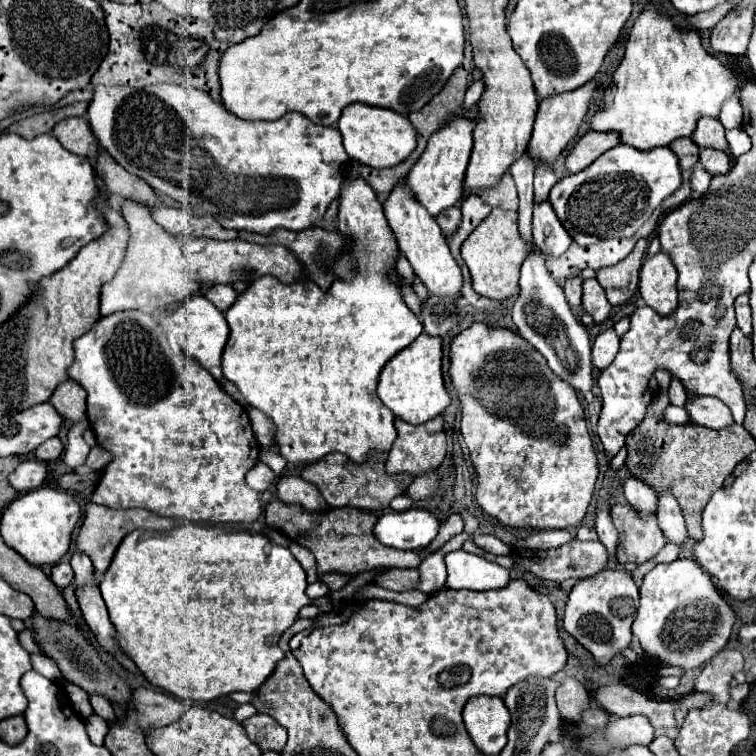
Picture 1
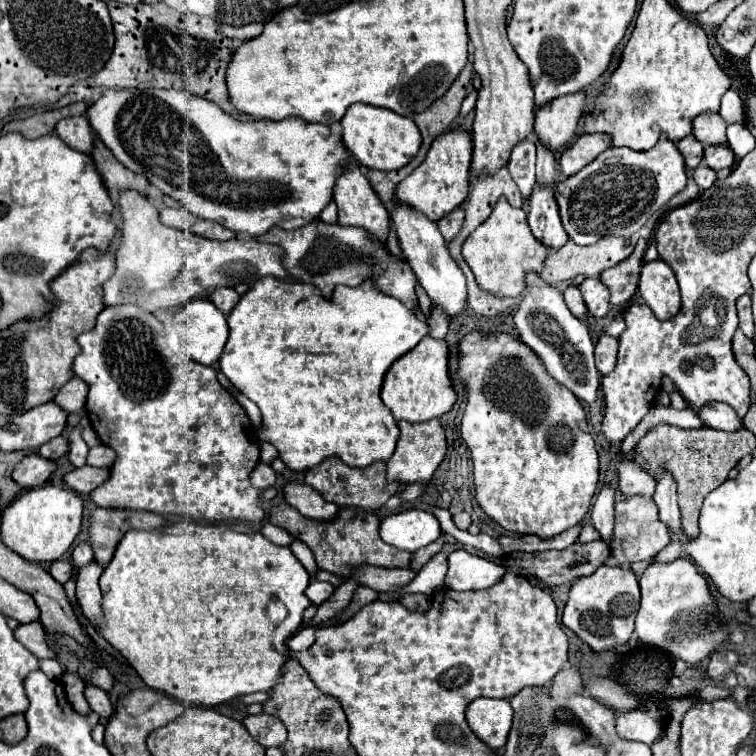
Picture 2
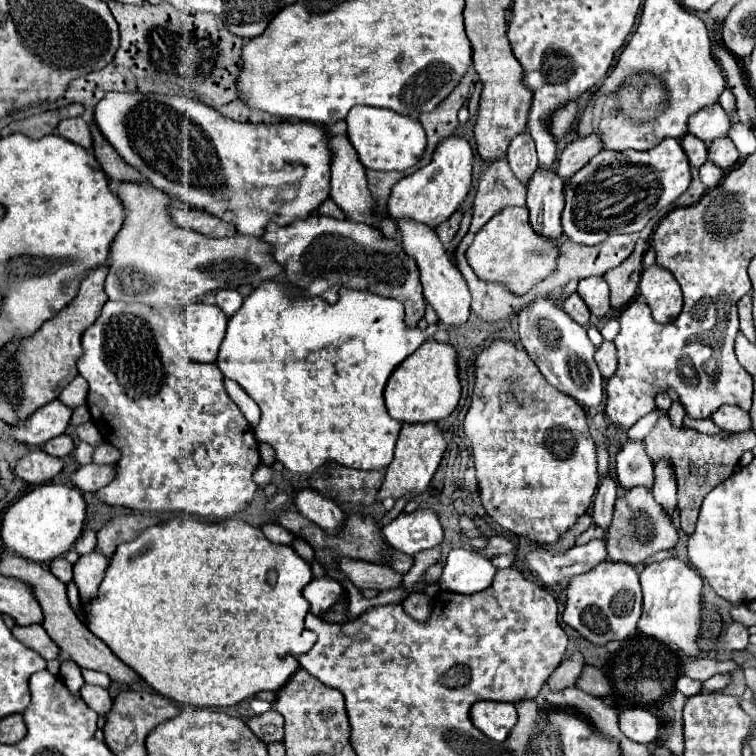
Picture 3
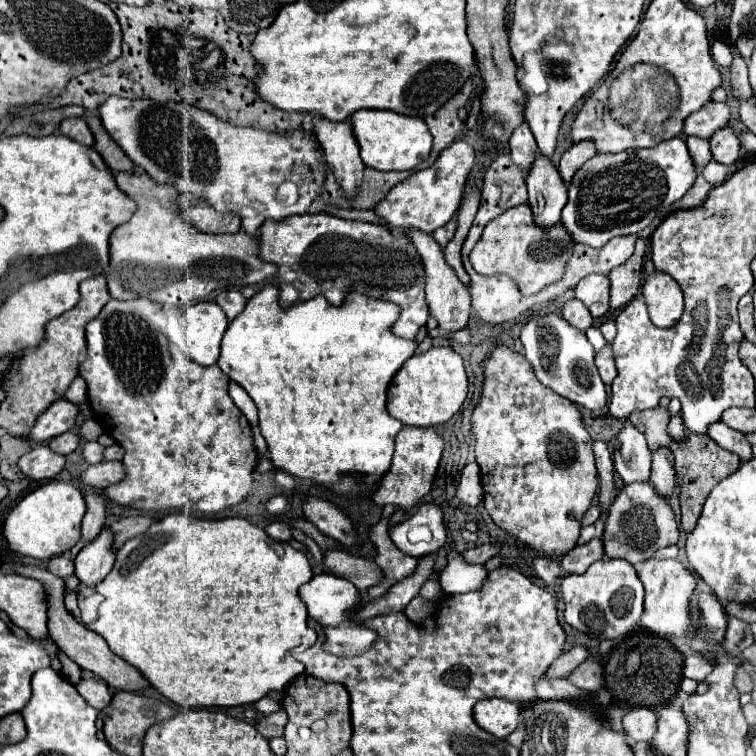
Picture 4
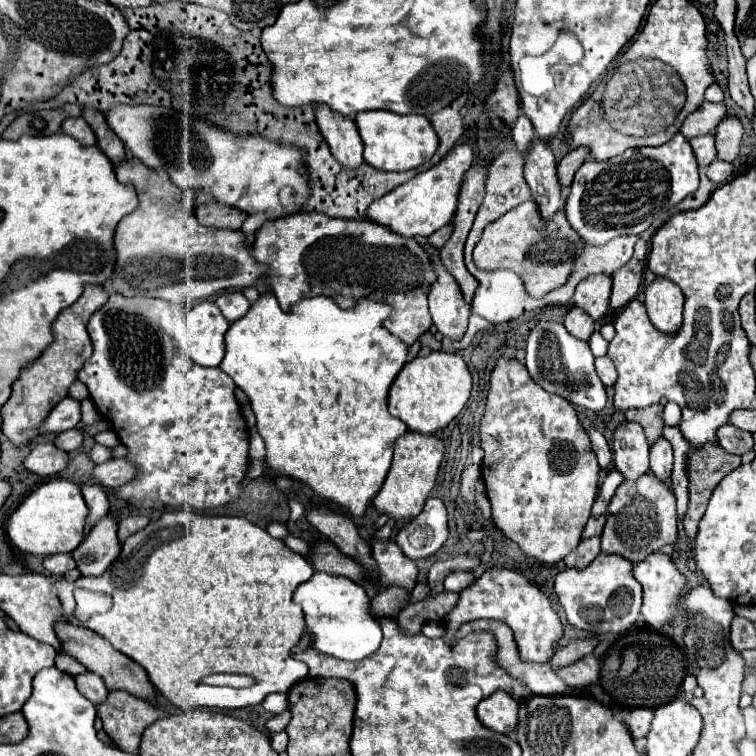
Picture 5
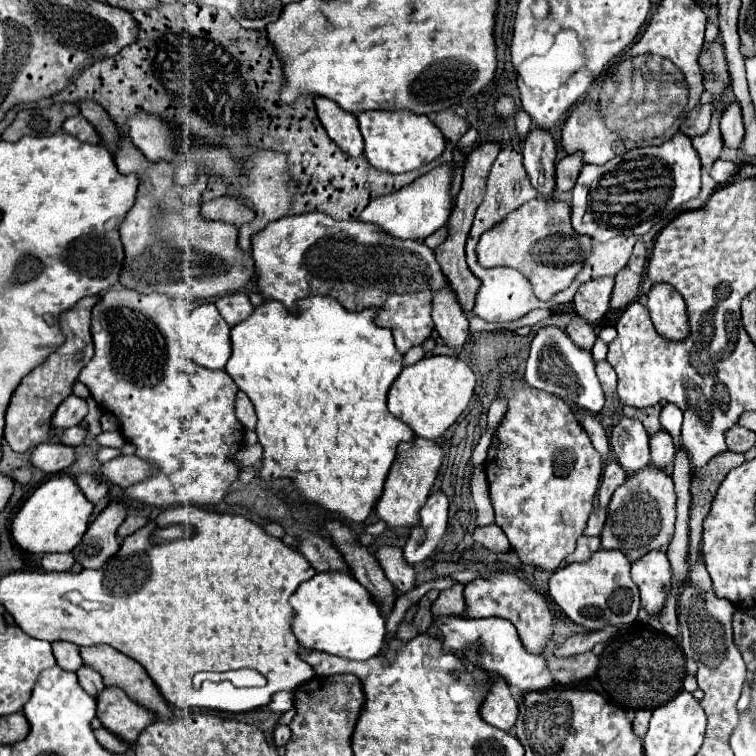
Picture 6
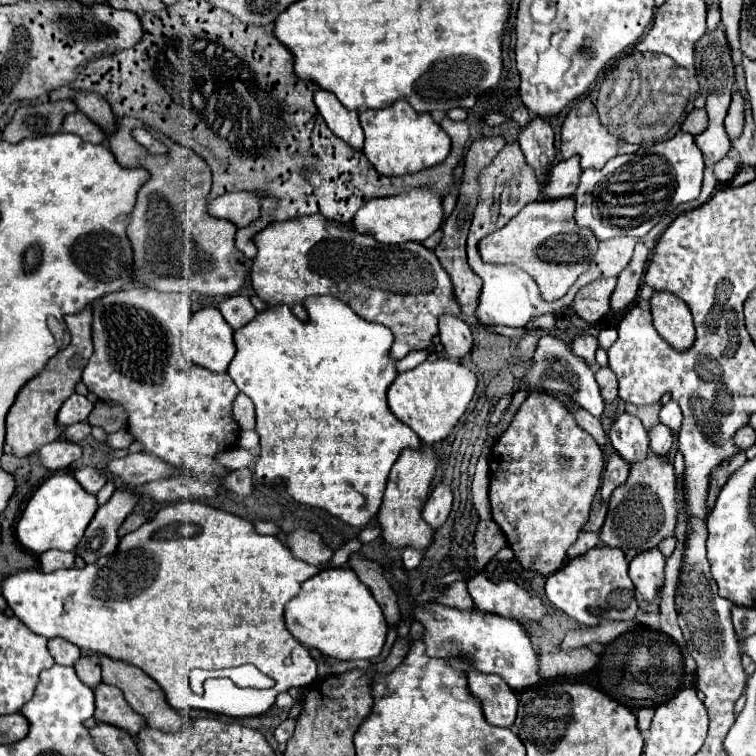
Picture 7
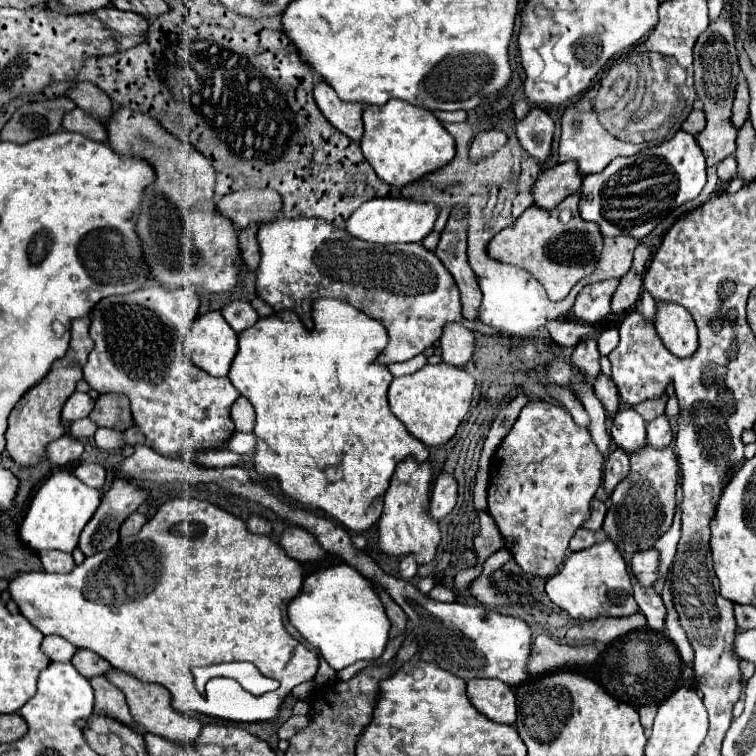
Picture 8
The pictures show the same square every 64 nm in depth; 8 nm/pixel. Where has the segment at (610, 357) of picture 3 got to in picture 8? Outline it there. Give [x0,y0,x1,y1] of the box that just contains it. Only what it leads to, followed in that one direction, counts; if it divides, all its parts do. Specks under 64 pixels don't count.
[594,374,620,412]

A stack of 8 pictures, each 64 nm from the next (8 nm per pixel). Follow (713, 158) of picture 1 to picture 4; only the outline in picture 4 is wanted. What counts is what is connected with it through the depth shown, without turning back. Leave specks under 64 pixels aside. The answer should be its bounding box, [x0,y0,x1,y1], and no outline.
[710,126,740,164]

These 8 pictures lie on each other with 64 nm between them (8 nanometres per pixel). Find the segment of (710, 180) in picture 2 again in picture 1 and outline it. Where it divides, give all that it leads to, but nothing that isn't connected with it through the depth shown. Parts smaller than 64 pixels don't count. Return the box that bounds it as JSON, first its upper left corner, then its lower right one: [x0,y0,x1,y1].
[690,164,712,198]

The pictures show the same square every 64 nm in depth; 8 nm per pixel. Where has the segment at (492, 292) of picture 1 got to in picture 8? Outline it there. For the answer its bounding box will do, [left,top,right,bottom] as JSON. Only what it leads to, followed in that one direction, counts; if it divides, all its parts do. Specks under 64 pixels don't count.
[488,192,604,302]

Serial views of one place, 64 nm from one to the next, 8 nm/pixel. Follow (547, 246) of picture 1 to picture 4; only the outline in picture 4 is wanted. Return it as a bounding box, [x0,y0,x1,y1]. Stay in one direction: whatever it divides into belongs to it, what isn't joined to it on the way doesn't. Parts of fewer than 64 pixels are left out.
[526,154,566,228]

